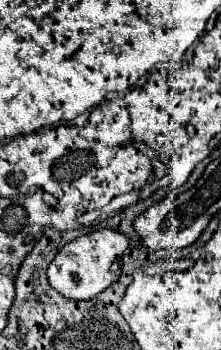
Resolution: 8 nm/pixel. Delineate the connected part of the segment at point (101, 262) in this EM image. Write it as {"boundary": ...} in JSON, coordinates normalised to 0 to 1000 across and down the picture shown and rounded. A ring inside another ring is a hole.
{"boundary":[[[457,651],[412,669],[357,674],[330,691],[294,697],[258,720],[240,749],[222,754],[222,771],[213,771],[222,811],[285,851],[312,851],[330,863],[394,857],[394,851],[412,857],[529,800],[538,766],[548,766],[548,731],[584,709],[584,697],[593,697],[584,674],[566,674],[548,657],[511,657],[511,651]]]}

